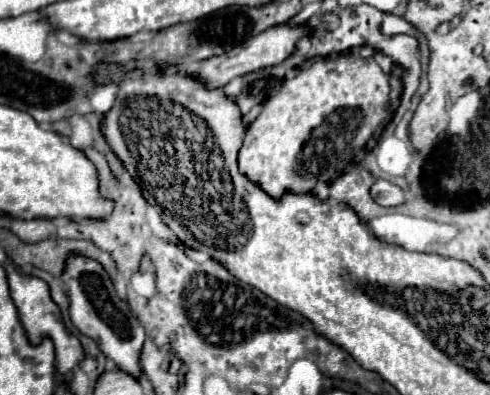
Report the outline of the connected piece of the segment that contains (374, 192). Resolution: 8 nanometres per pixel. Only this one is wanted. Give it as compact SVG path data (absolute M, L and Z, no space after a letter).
M377 180L371 186L371 198L381 206L399 206L405 202L405 192L387 180Z

